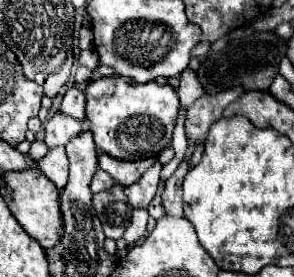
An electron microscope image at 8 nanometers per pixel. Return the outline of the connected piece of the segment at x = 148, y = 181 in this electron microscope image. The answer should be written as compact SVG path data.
M157 161L157 165L149 167L141 175L139 181L135 181L129 187L125 187L125 195L127 195L131 207L147 207L153 201L153 197L157 195L157 189L159 189L161 169L163 169L163 165Z

